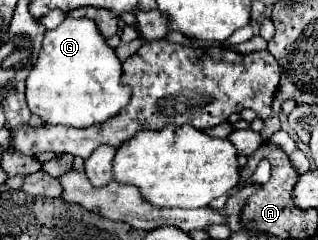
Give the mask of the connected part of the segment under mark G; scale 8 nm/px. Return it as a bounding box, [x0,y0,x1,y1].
[26,19,130,127]

